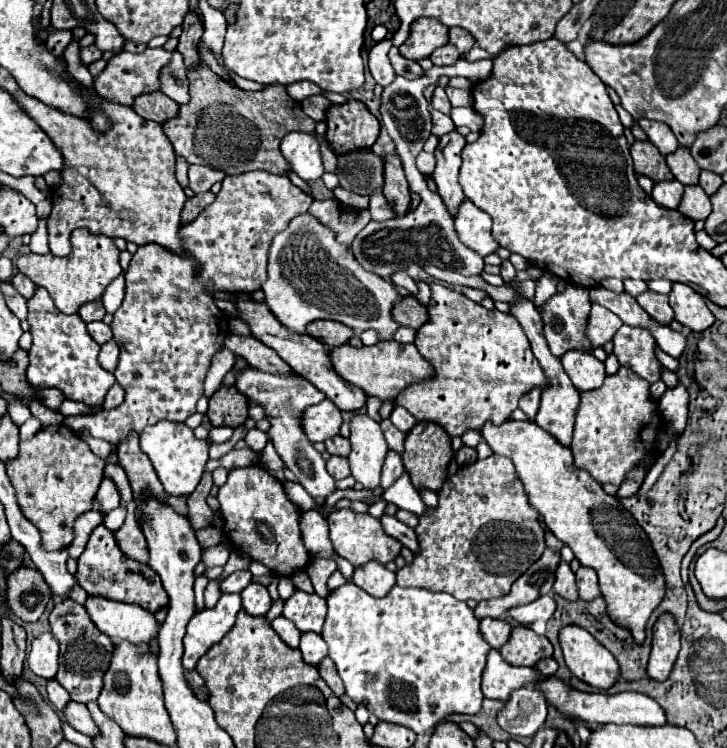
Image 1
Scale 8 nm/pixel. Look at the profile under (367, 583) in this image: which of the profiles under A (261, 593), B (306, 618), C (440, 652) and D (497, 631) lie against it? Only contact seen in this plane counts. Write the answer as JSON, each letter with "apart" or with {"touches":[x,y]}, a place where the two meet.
{"A":"apart","B":"apart","C":{"touches":[369,593]},"D":"apart"}

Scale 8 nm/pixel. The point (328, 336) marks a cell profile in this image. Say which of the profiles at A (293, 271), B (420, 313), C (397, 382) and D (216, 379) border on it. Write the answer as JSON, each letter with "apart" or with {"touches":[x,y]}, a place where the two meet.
{"A":{"touches":[333,320]},"B":"apart","C":{"touches":[338,345]},"D":"apart"}

